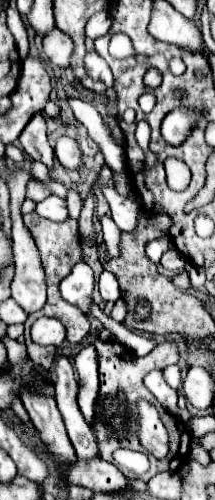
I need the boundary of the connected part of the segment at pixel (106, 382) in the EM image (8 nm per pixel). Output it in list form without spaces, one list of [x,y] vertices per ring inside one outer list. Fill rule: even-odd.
[[[95,339],[93,345],[99,351],[99,379],[101,379],[99,401],[97,401],[95,417],[93,417],[93,429],[95,429],[95,435],[97,435],[101,459],[113,461],[113,451],[119,449],[119,447],[143,451],[139,437],[137,437],[137,423],[135,423],[131,411],[135,411],[137,401],[141,401],[141,399],[147,399],[147,401],[151,401],[153,405],[159,407],[157,399],[143,385],[143,377],[145,377],[145,373],[149,373],[153,369],[163,369],[165,365],[177,363],[175,359],[179,359],[177,357],[179,347],[177,347],[175,341],[163,341],[149,355],[135,357],[125,345],[117,343],[117,341]]]

